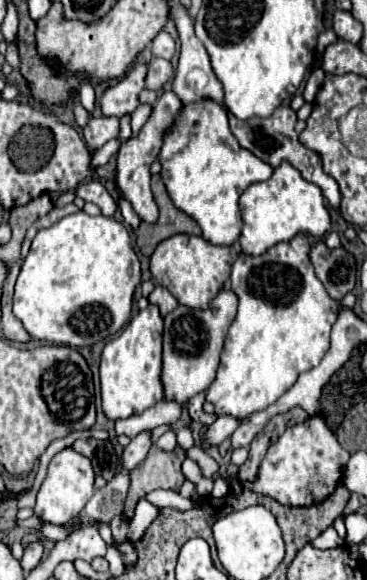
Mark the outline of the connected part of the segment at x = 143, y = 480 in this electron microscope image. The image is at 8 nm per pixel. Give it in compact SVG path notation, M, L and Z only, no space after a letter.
M152 445L148 457L136 467L136 471L132 471L124 515L128 519L132 519L136 503L154 489L180 491L180 487L184 483L180 465L184 459L186 459L186 451L182 447L176 447L174 451L168 453L168 451L162 451L156 445Z

